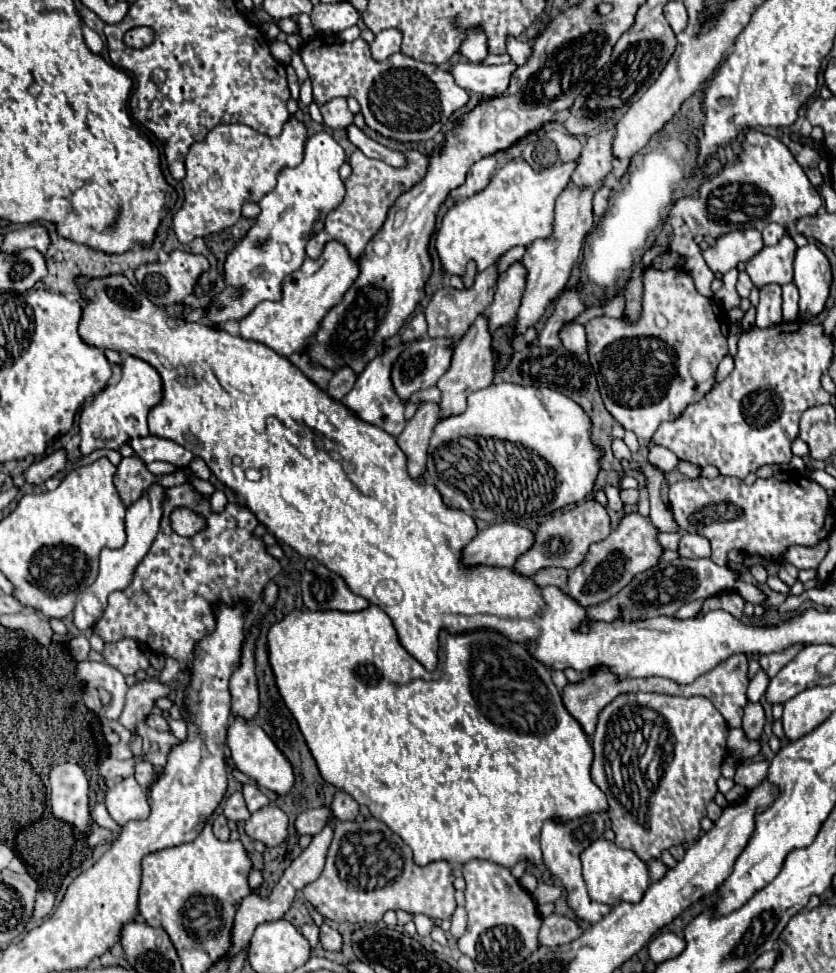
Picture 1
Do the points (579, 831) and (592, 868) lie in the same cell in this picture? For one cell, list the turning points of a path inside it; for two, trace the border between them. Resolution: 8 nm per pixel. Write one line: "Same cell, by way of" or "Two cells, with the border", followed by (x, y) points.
Two cells, with the border (603, 837), (595, 840), (581, 854), (582, 875), (587, 885), (589, 898), (595, 902), (612, 907)

